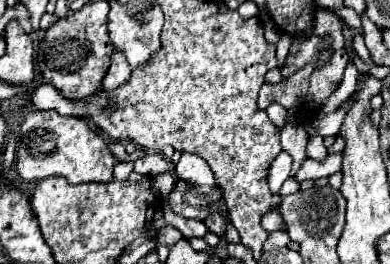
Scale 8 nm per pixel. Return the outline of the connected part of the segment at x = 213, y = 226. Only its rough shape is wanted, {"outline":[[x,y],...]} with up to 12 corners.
{"outline":[[211,213],[205,225],[215,235],[225,235],[227,219],[221,213]]}

